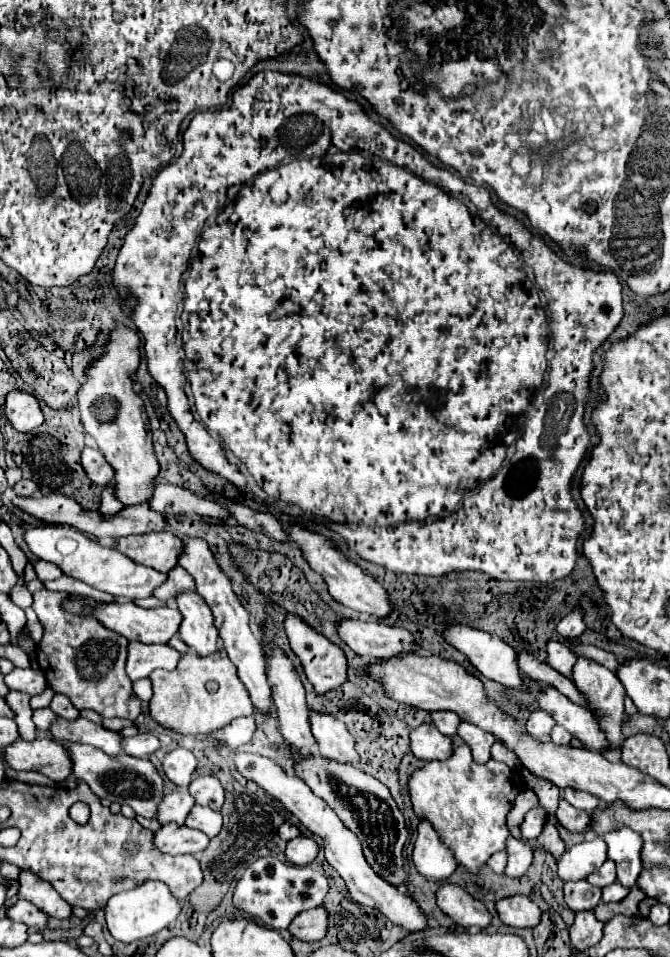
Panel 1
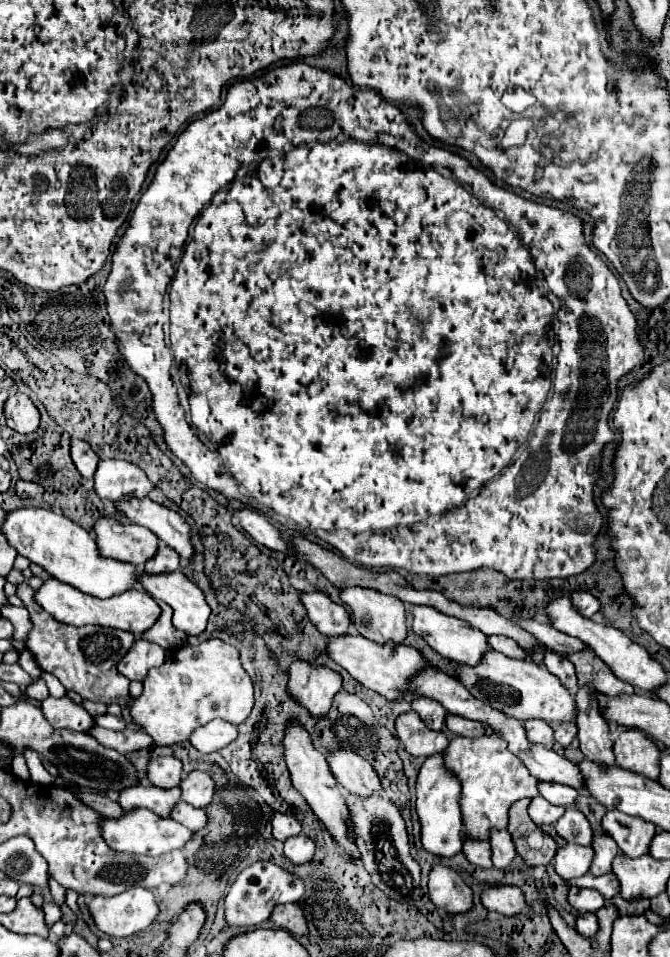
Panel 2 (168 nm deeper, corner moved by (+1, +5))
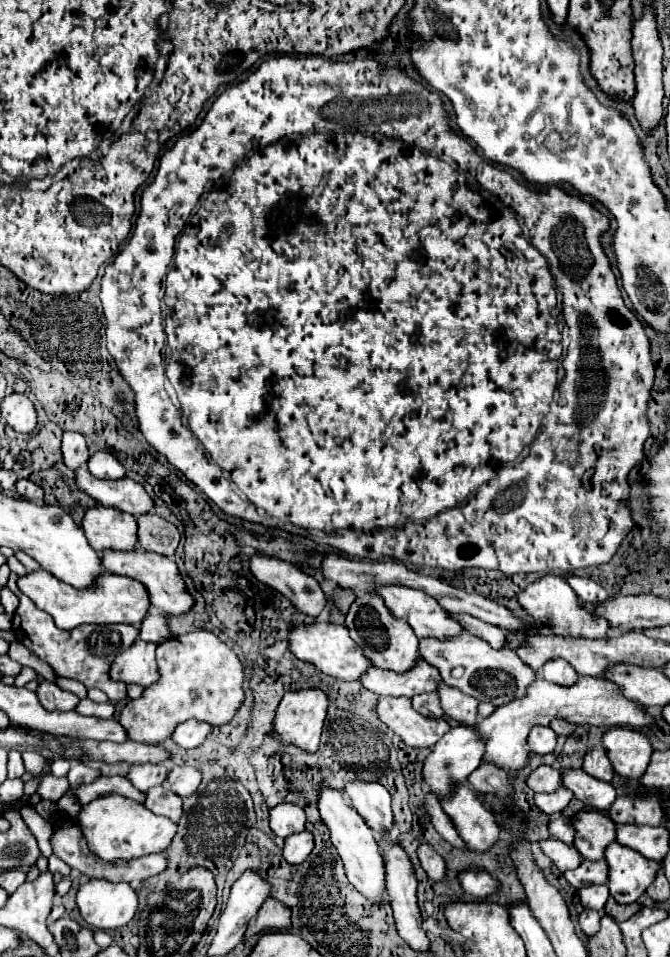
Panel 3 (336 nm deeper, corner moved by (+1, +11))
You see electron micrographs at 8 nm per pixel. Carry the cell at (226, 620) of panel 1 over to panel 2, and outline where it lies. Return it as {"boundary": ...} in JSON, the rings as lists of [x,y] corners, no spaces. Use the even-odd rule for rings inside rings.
{"boundary":[[[130,497],[114,501],[114,507],[126,521],[148,527],[160,541],[174,547],[180,557],[192,557],[194,551],[190,545],[190,527],[176,511],[166,509],[150,497]]]}

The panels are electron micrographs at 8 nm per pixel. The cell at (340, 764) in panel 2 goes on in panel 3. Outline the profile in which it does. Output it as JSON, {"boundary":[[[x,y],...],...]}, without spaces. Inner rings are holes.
{"boundary":[[[348,781],[344,793],[350,805],[366,819],[374,833],[392,829],[392,809],[390,809],[390,793],[378,781]]]}

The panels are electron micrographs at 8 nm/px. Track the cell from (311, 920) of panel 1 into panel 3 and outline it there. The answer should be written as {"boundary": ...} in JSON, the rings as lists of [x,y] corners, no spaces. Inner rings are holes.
{"boundary":[[[270,897],[260,907],[258,915],[254,915],[250,919],[246,935],[254,935],[254,933],[260,933],[260,931],[268,931],[268,929],[288,929],[292,925],[290,915],[292,913],[290,913],[288,905],[284,905],[282,901]]]}

